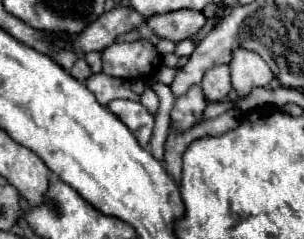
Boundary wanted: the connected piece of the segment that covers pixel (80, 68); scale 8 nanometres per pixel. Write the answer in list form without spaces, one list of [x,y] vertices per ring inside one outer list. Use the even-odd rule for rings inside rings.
[[[81,56],[75,64],[73,64],[73,68],[69,70],[69,74],[73,76],[73,78],[77,78],[79,82],[83,82],[85,78],[89,78],[89,74],[91,74],[91,70],[89,70],[89,64],[85,62],[85,58]]]

